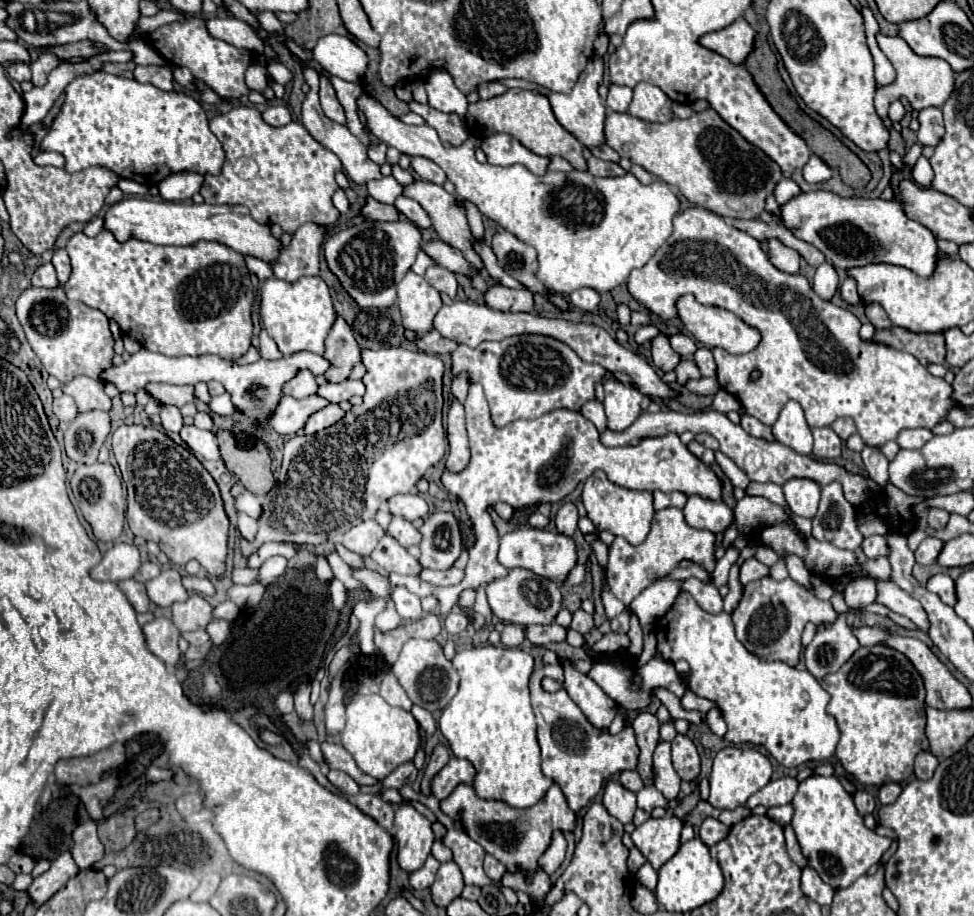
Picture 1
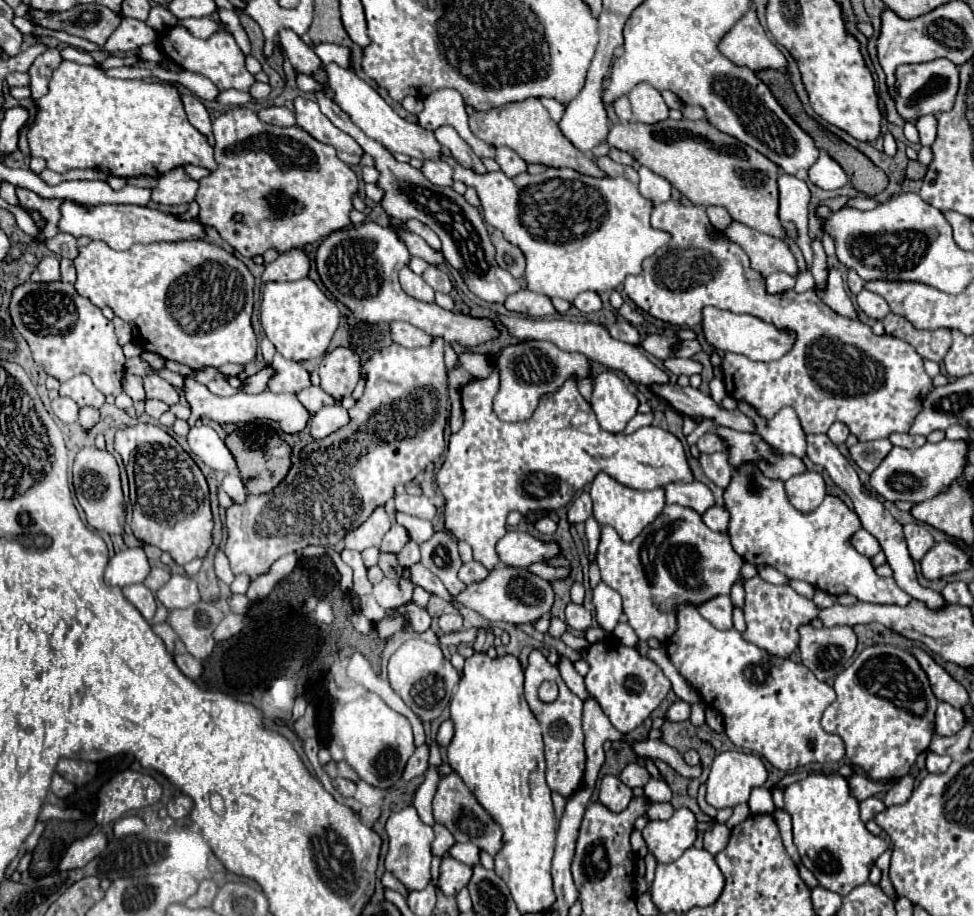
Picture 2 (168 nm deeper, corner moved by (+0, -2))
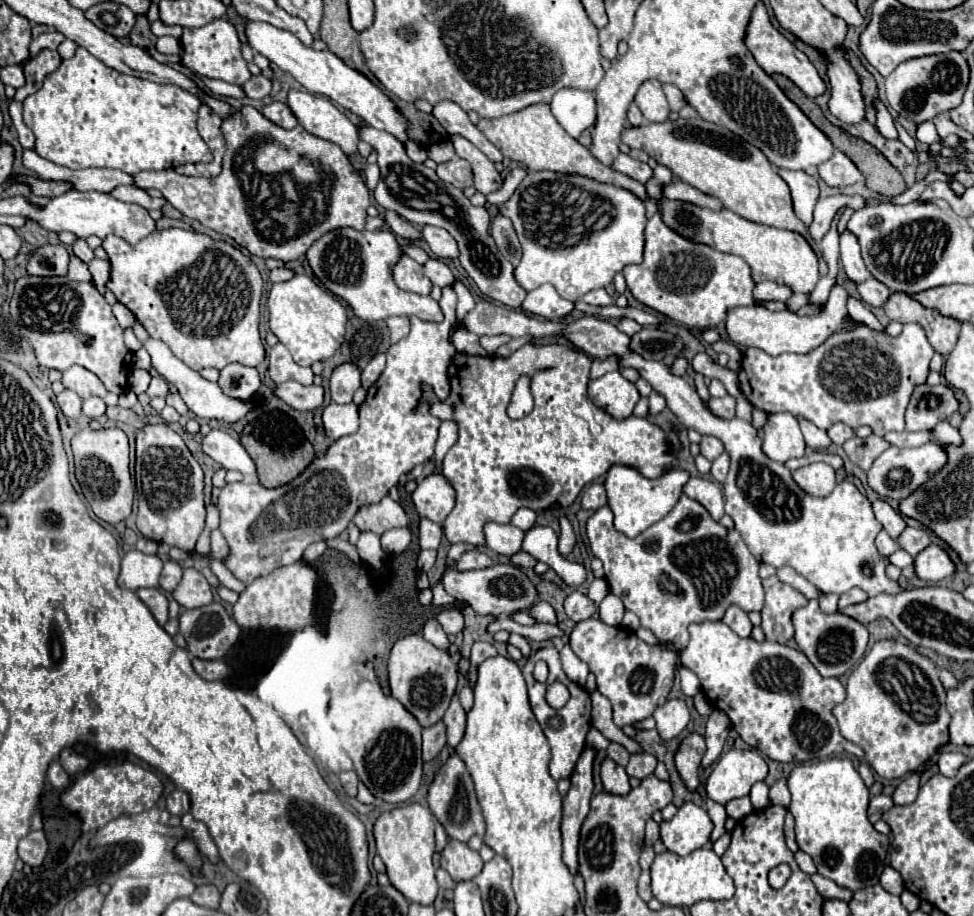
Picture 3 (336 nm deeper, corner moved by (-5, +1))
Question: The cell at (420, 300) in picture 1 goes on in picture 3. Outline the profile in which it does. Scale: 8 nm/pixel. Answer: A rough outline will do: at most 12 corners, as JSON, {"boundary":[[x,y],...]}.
{"boundary":[[407,255],[395,265],[395,283],[419,295],[431,293],[433,283],[423,267]]}

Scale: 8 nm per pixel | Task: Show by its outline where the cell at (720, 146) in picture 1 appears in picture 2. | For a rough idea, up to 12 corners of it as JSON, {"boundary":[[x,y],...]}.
{"boundary":[[708,120],[614,124],[608,144],[694,206],[798,245],[778,166]]}

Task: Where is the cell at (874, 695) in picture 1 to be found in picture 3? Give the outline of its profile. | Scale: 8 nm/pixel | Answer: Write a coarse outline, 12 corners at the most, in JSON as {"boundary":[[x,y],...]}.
{"boundary":[[877,641],[833,709],[885,779],[949,741],[937,667]]}

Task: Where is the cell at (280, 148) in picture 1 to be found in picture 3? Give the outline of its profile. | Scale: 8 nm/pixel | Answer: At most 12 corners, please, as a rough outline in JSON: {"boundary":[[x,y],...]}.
{"boundary":[[251,105],[215,179],[135,173],[183,215],[287,263],[363,229],[339,145]]}

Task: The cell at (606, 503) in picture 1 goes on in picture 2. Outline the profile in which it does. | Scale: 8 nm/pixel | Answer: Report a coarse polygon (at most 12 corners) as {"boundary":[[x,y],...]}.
{"boundary":[[600,472],[594,518],[634,540],[666,506],[664,488],[634,490]]}

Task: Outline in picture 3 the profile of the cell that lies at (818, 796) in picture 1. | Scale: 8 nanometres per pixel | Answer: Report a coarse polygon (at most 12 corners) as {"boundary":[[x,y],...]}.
{"boundary":[[851,759],[789,775],[797,845],[851,891],[877,885],[889,837]]}

